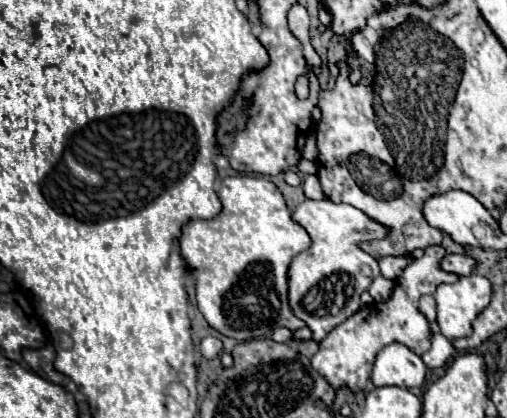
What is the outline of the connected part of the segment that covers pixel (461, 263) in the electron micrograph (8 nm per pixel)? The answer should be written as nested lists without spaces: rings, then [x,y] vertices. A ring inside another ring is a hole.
[[[448,254],[448,256],[442,258],[440,264],[442,264],[444,270],[454,272],[458,276],[468,276],[478,266],[478,262],[472,256],[466,256],[466,254]]]

